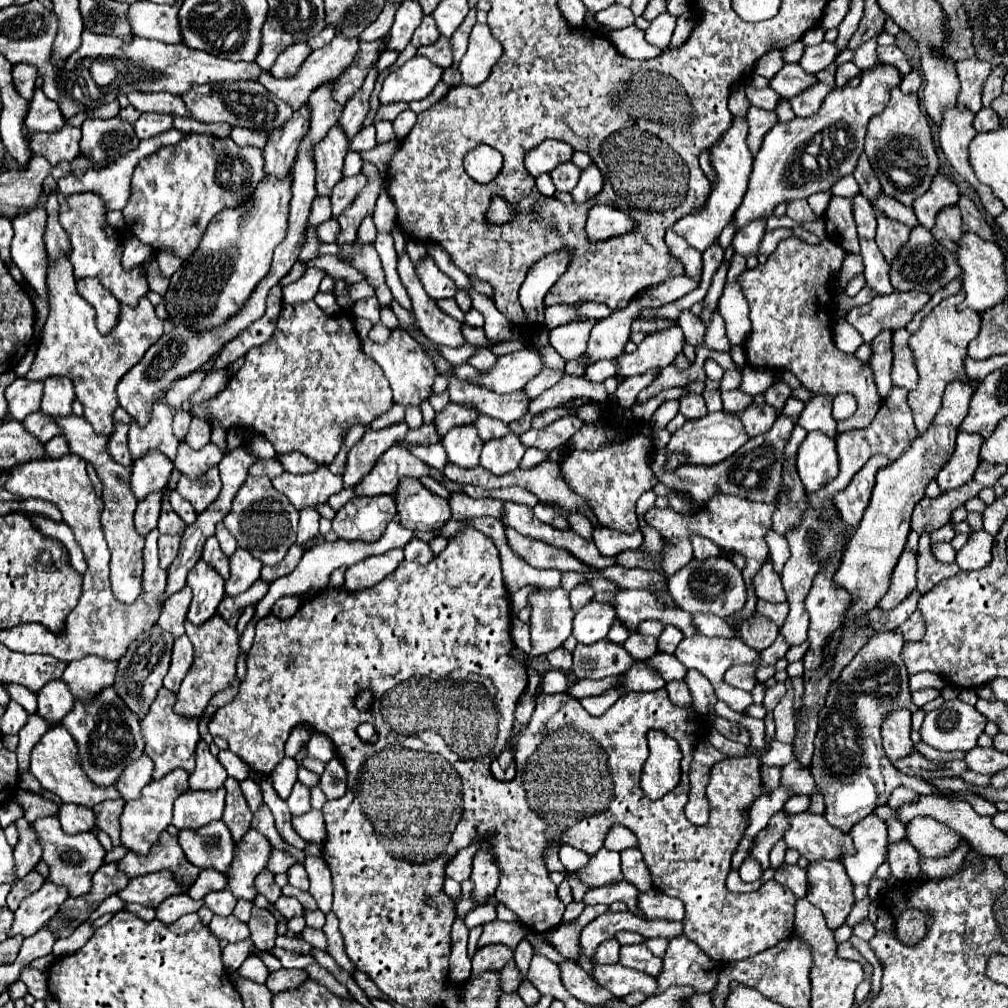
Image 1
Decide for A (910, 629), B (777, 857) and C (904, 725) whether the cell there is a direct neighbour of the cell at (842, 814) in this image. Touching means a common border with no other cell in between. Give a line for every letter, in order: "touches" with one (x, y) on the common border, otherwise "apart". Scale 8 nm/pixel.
A: touches (900, 634)
B: apart
C: touches (881, 732)

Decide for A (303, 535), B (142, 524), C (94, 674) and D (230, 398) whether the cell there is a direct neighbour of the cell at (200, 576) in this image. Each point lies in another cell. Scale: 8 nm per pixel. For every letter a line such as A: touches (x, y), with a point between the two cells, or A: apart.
A: apart
B: apart
C: apart
D: apart

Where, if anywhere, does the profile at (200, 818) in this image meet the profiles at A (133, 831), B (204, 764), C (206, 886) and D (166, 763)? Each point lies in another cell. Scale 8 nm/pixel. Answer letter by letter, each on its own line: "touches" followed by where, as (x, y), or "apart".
A: touches (174, 803)
B: touches (205, 790)
C: apart
D: apart

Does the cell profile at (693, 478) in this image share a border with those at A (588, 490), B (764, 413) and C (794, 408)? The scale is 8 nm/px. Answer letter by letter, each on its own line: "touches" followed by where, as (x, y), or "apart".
A: touches (652, 467)
B: touches (766, 431)
C: touches (791, 417)

